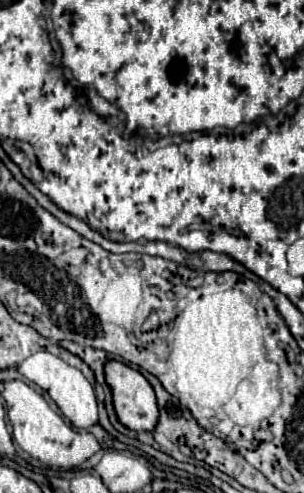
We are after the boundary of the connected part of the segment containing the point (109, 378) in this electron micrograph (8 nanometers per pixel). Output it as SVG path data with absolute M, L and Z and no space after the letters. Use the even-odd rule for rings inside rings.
M106 362L104 378L114 396L114 410L130 430L152 430L158 422L158 404L150 382L130 366L122 362Z

